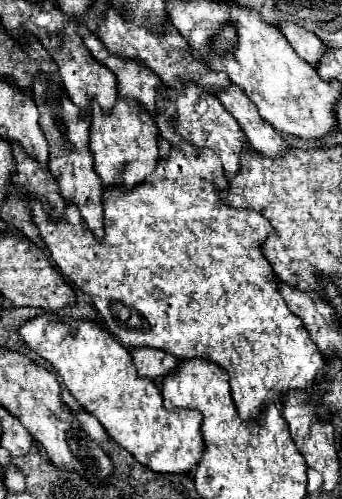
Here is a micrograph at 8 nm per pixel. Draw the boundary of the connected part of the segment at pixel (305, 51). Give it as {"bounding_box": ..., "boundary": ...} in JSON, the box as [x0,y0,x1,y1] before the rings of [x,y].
{"bounding_box":[280,22,326,66],"boundary":[[[282,22],[280,24],[280,30],[282,34],[286,36],[286,40],[292,44],[292,48],[296,50],[296,54],[300,58],[304,58],[310,66],[318,66],[320,58],[322,58],[322,52],[326,50],[326,44],[320,42],[316,38],[316,34],[308,32],[306,28],[294,24],[294,22]]]}

